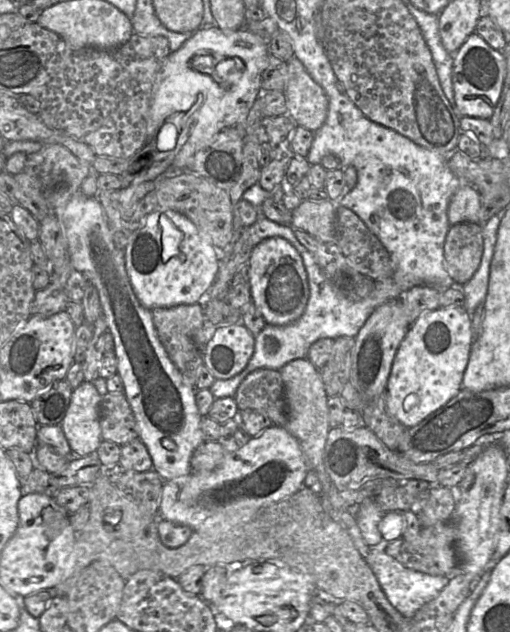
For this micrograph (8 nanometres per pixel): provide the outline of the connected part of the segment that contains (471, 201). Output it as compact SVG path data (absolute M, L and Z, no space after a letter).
M462 184L452 196L448 207L450 225L480 223L482 198L479 191L469 184Z

